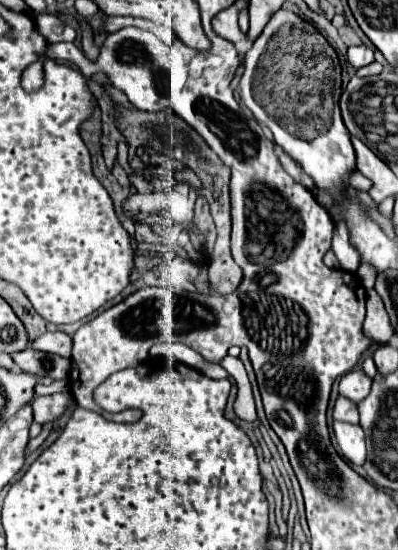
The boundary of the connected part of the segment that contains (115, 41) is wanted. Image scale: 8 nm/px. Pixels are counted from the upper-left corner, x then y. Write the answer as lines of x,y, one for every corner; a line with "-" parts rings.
123,27
109,33
101,45
99,69
109,77
109,81
121,89
127,99
141,111
163,111
169,109
169,71
165,67
169,47
163,45
151,31
137,27

